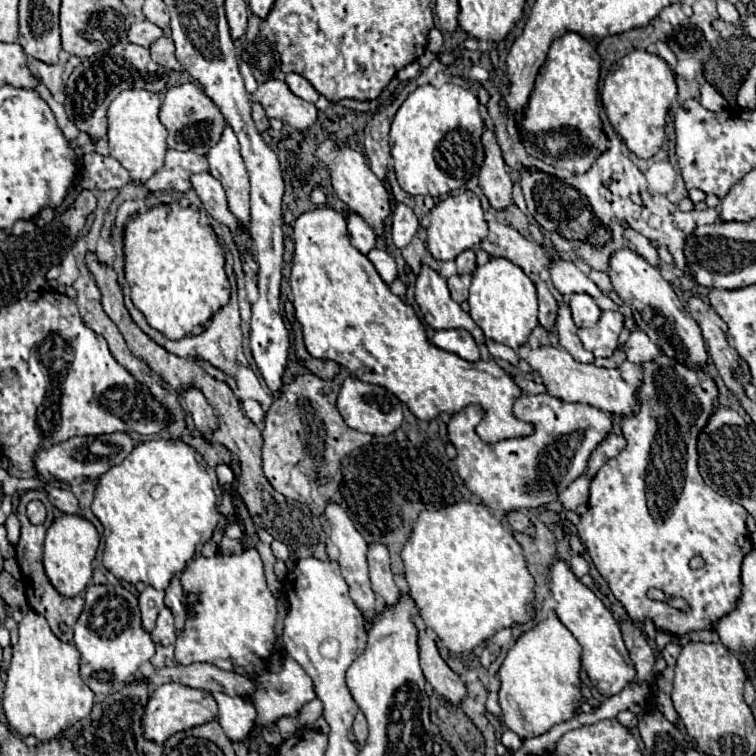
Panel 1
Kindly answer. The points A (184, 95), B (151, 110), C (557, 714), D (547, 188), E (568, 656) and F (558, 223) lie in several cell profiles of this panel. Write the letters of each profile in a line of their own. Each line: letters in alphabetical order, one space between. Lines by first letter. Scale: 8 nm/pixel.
A
B
C E
D F

